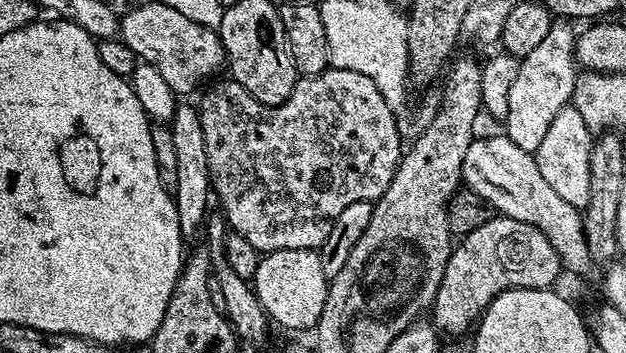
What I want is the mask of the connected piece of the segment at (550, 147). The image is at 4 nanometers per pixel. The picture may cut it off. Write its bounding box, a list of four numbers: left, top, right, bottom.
[533,106,595,209]

